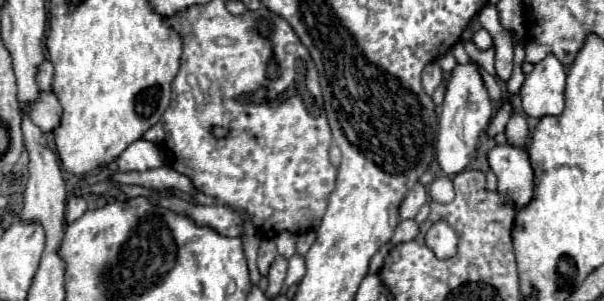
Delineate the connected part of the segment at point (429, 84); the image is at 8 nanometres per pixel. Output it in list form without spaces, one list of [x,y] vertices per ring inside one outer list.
[[[436,61],[428,63],[428,65],[424,67],[424,73],[422,73],[422,87],[424,87],[424,91],[426,91],[428,95],[432,95],[434,89],[440,85],[440,81],[442,81],[442,69],[438,67]]]

